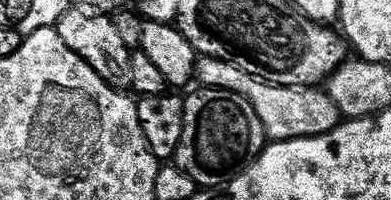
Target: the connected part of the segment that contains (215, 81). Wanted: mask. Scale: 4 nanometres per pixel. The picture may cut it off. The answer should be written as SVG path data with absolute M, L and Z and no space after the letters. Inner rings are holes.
M202 57L197 64L197 80L204 88L224 88L244 96L257 110L261 126L267 132L268 141L304 140L314 136L324 136L339 127L341 117L337 102L322 87L294 88L270 84L267 80L258 80L253 74L241 70L224 60Z

